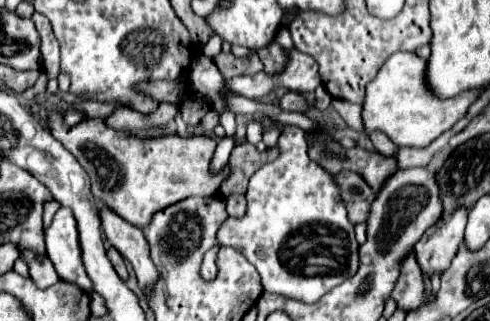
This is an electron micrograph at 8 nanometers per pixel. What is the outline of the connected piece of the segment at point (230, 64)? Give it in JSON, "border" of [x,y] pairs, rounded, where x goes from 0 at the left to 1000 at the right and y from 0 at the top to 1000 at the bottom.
{"border":[[[443,168],[435,181],[439,206],[447,212],[447,224],[455,231],[455,243],[476,243],[476,237],[496,237],[496,231],[524,231],[537,218],[533,187],[524,181],[524,168],[516,168],[512,181],[484,181],[476,168]]]}

